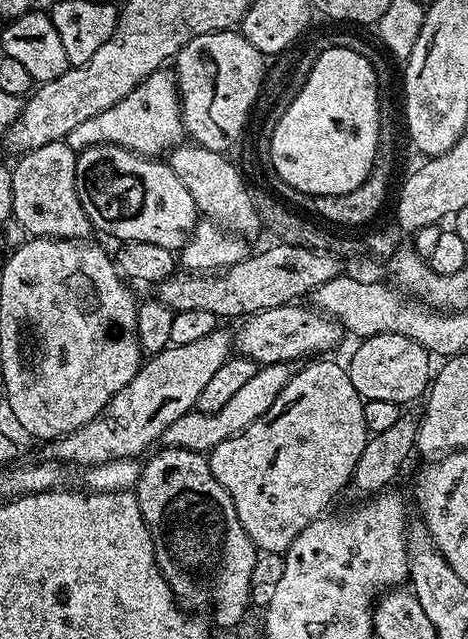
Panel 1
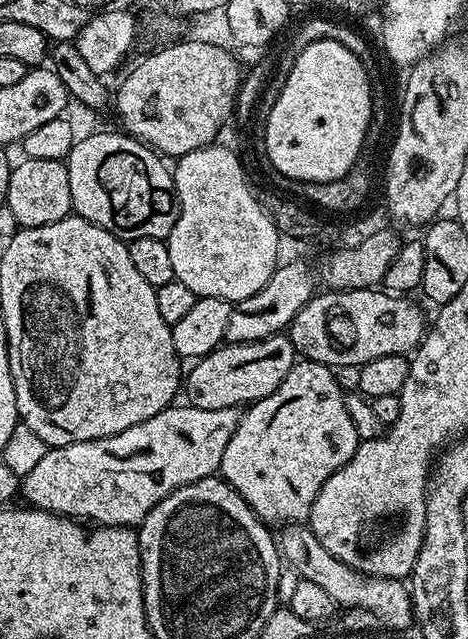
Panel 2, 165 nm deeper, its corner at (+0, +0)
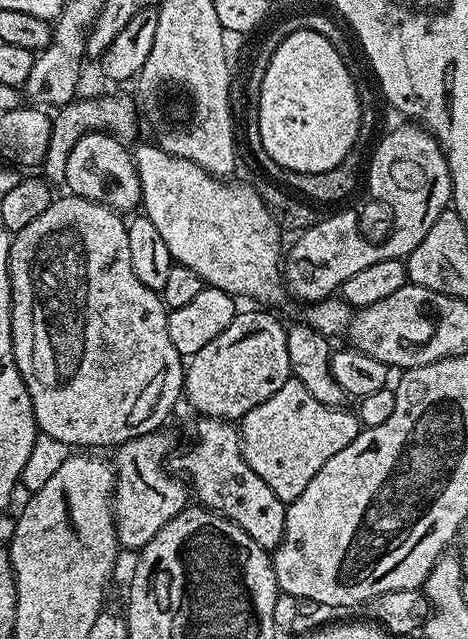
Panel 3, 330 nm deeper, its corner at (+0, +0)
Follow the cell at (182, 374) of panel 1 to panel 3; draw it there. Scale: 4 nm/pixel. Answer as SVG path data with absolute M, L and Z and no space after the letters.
M404 122L401 128L388 132L380 140L376 153L372 156L372 165L366 168L366 184L372 187L372 201L364 204L360 209L348 208L345 212L336 212L333 216L317 219L314 226L310 226L295 237L292 249L287 249L286 259L282 264L282 271L286 287L293 297L300 302L323 302L333 294L339 293L346 278L358 274L358 270L366 270L366 266L374 266L374 262L387 260L404 260L422 238L426 238L426 230L434 226L438 214L442 214L449 207L452 198L452 183L450 170L440 149L436 137L426 128L412 122Z

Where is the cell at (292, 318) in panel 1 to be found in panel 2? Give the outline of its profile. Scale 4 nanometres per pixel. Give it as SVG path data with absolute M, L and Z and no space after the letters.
M376 288L321 291L313 295L312 300L306 302L306 306L302 306L302 310L298 310L298 314L286 329L288 339L292 341L297 353L303 359L325 364L333 370L341 370L340 368L356 370L366 362L374 362L374 358L412 354L423 342L425 333L424 312L412 301L412 298Z

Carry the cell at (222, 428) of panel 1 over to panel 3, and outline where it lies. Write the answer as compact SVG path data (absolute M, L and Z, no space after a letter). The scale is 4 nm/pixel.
M157 430L127 440L115 449L114 471L116 474L116 491L114 493L114 511L116 514L116 536L121 549L139 550L190 504L190 488L179 475L171 476L164 472L164 455L172 448L172 440L167 431Z

